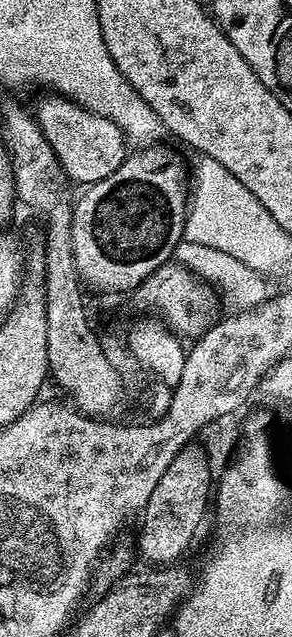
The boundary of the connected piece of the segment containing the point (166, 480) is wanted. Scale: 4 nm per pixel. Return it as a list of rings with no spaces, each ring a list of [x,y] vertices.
[[[199,443],[185,444],[174,462],[166,466],[166,474],[158,478],[150,502],[146,502],[140,524],[138,552],[149,560],[152,566],[172,566],[187,550],[204,520],[204,511],[210,508],[210,491],[214,484],[214,470],[210,467],[207,454]]]

